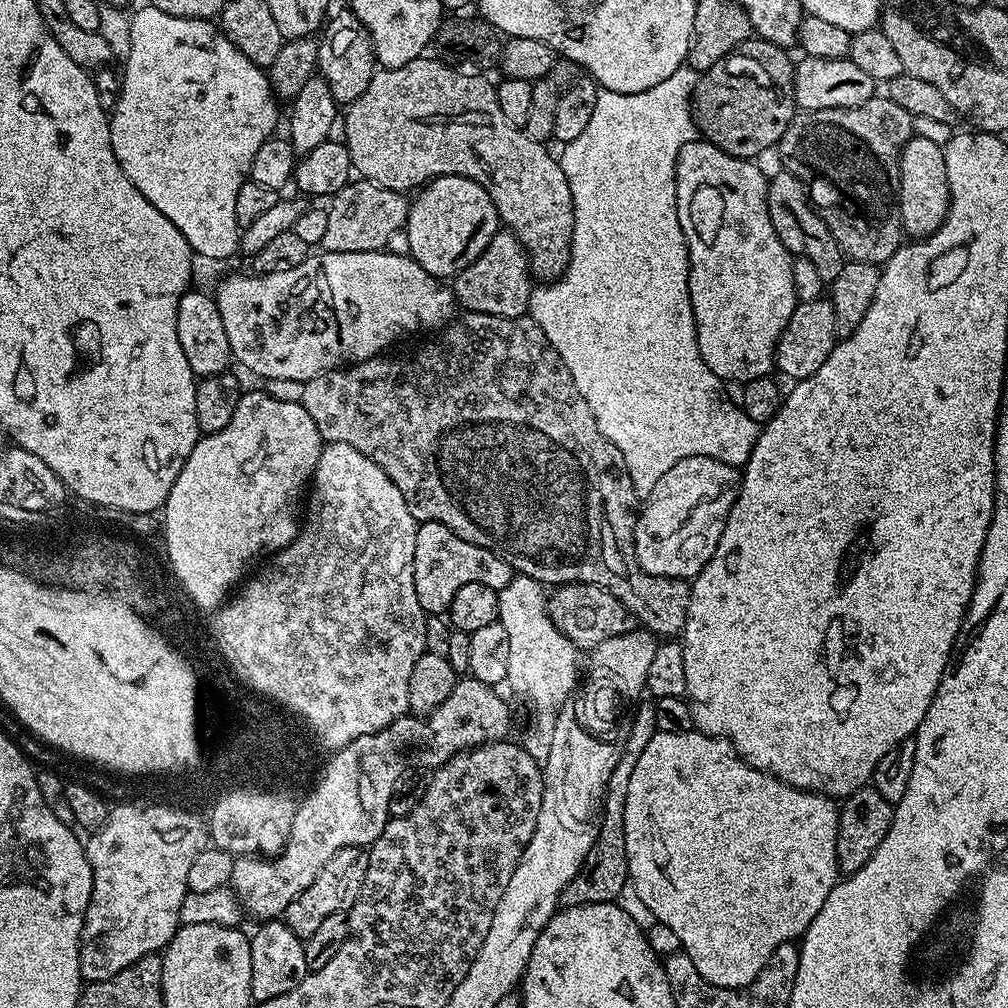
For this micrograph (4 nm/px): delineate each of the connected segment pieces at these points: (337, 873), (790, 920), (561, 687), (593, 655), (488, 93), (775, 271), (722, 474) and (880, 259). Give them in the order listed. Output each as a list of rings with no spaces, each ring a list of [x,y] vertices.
[[[364,848],[338,850],[338,854],[334,854],[334,858],[330,858],[322,870],[318,870],[318,878],[314,878],[314,882],[310,882],[310,886],[306,886],[306,890],[302,890],[302,894],[298,894],[290,906],[286,906],[282,917],[284,923],[294,930],[299,940],[305,941],[310,938],[310,934],[314,934],[314,930],[318,930],[318,925],[324,919],[330,918],[330,914],[350,911],[366,878],[367,865],[368,853]]]
[[[699,730],[682,734],[654,733],[650,742],[646,742],[646,750],[638,754],[638,762],[634,762],[634,774],[630,774],[630,786],[626,790],[626,806],[624,807],[624,837],[626,838],[626,862],[628,878],[632,887],[637,890],[638,897],[654,914],[657,924],[670,926],[674,934],[678,934],[678,942],[685,956],[694,962],[694,970],[708,984],[719,988],[745,988],[766,966],[770,954],[778,950],[778,946],[799,941],[804,931],[814,922],[814,914],[822,910],[822,902],[834,890],[841,870],[836,865],[836,847],[838,846],[838,822],[840,809],[835,799],[822,796],[818,792],[803,792],[789,784],[783,784],[768,772],[760,772],[750,766],[736,753],[736,748],[722,736],[710,736]]]
[[[516,574],[505,588],[499,589],[498,598],[498,622],[506,626],[506,634],[510,637],[510,670],[506,684],[532,707],[532,712],[536,715],[536,721],[533,722],[528,737],[523,737],[522,743],[524,749],[541,762],[547,760],[550,754],[554,722],[573,699],[578,688],[577,648],[548,616],[544,592],[545,585],[539,580]]]
[[[631,630],[618,634],[617,637],[610,637],[587,653],[588,673],[585,676],[583,673],[574,707],[576,721],[594,736],[611,737],[610,734],[615,730],[620,715],[624,711],[627,713],[641,699],[640,695],[645,695],[646,674],[650,671],[650,661],[654,658],[658,640],[647,630],[639,631]]]
[[[421,58],[414,62],[406,62],[406,66],[397,68],[380,68],[374,74],[374,78],[370,78],[370,86],[366,86],[366,94],[362,94],[352,104],[347,105],[345,112],[348,113],[343,113],[342,116],[346,126],[346,138],[343,143],[348,147],[353,169],[363,179],[370,180],[374,184],[381,184],[382,187],[401,194],[407,193],[409,191],[407,188],[419,189],[428,181],[436,179],[437,176],[465,176],[478,182],[478,186],[482,186],[486,190],[486,194],[490,194],[490,202],[494,202],[494,206],[498,210],[501,225],[507,231],[515,234],[518,242],[527,252],[531,275],[540,282],[555,280],[557,276],[564,273],[568,265],[570,246],[572,245],[572,227],[574,226],[574,206],[572,205],[570,186],[566,182],[566,174],[562,170],[559,159],[552,157],[551,160],[550,157],[544,156],[543,150],[540,149],[543,148],[541,141],[531,140],[523,130],[510,126],[510,122],[506,122],[506,117],[502,115],[502,109],[498,107],[495,87],[491,83],[488,85],[480,76],[467,76],[466,73],[459,72],[458,69],[451,68],[450,65],[443,64],[440,60],[428,59]]]
[[[697,138],[686,142],[682,150],[678,150],[676,159],[676,174],[674,177],[674,220],[678,225],[678,232],[682,235],[682,242],[688,248],[688,294],[692,303],[692,313],[696,323],[696,337],[698,338],[698,350],[702,354],[702,362],[714,370],[714,374],[722,381],[743,382],[753,380],[759,376],[769,375],[773,371],[776,359],[776,343],[784,332],[786,322],[790,322],[790,314],[794,314],[798,303],[794,290],[794,274],[792,273],[792,253],[782,246],[774,226],[770,222],[768,213],[768,181],[769,177],[759,168],[759,163],[752,160],[741,160],[738,156],[731,156],[722,151],[718,146],[708,143],[703,138]]]
[[[691,456],[690,458],[682,458],[678,462],[674,462],[674,466],[670,466],[670,470],[666,470],[666,474],[662,474],[662,478],[658,478],[658,482],[654,482],[654,490],[650,490],[650,494],[643,497],[642,503],[638,508],[636,529],[634,530],[634,538],[632,541],[636,543],[636,561],[640,569],[643,570],[647,576],[665,576],[666,578],[687,581],[691,581],[695,578],[706,566],[706,562],[710,562],[710,558],[718,546],[718,538],[722,538],[722,530],[728,521],[728,511],[734,506],[736,495],[740,492],[741,475],[741,469],[737,467],[737,465],[727,464],[721,460],[706,458],[705,456]]]
[[[884,94],[874,95],[862,102],[862,106],[853,108],[820,108],[817,112],[797,111],[786,134],[782,134],[778,145],[780,160],[784,163],[781,165],[806,185],[812,207],[820,213],[822,222],[826,222],[830,234],[834,234],[834,242],[838,242],[848,260],[861,260],[867,264],[882,266],[900,249],[900,151],[912,135],[914,118]]]

